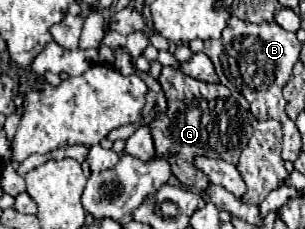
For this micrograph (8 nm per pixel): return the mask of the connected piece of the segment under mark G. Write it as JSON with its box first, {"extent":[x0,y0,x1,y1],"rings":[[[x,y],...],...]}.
{"extent":[149,66,251,192],"rings":[[[163,66],[159,84],[165,92],[167,110],[157,110],[149,128],[155,142],[155,156],[171,164],[173,176],[193,192],[205,192],[209,178],[195,166],[197,156],[221,158],[229,164],[239,162],[239,154],[251,136],[251,112],[243,94],[231,92],[223,84],[207,84],[195,80],[181,70]]]}

